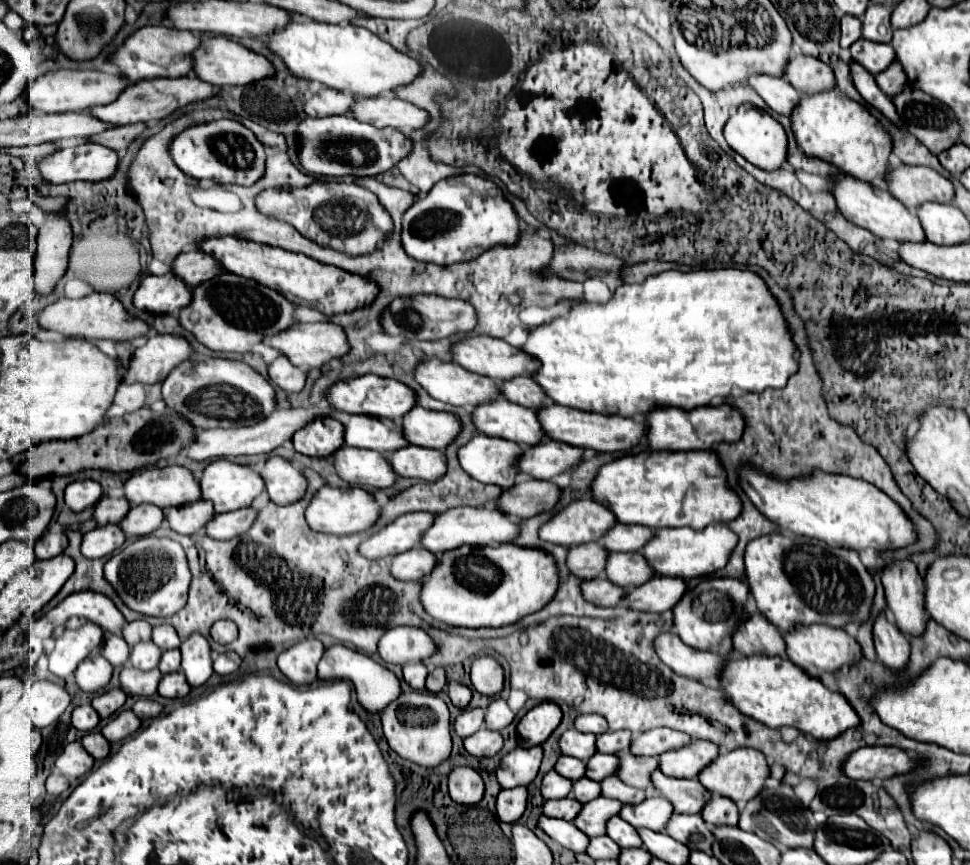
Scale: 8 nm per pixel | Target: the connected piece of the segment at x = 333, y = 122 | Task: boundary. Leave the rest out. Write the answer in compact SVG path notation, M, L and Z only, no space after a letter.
M345 114L325 118L305 118L297 126L299 162L313 176L377 176L391 170L411 152L411 140L395 128L375 128Z

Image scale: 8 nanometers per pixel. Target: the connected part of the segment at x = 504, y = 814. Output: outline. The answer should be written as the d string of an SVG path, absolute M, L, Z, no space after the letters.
M517 786L511 790L501 790L497 796L497 816L501 822L517 822L527 806L527 788Z

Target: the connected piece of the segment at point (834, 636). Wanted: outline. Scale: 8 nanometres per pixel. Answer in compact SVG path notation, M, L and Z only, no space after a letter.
M797 624L791 630L787 630L783 634L785 646L787 646L787 658L797 664L799 668L803 668L809 676L821 676L823 672L835 672L839 668L843 668L845 664L849 664L849 656L855 654L857 658L861 658L861 648L855 642L855 638L851 638L849 634L845 634L841 628L833 628L833 626L825 626L825 624Z

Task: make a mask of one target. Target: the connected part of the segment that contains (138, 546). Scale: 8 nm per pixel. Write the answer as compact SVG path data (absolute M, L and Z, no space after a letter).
M143 536L107 560L105 578L131 610L145 616L171 616L187 602L191 572L187 568L185 552L177 542Z

